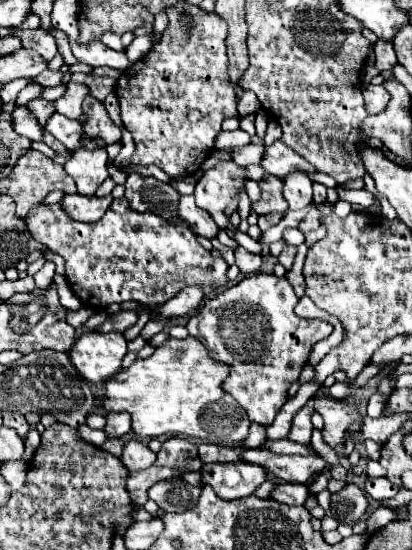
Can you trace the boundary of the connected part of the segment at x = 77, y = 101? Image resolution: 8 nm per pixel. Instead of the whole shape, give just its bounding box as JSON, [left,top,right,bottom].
[56,82,88,123]

